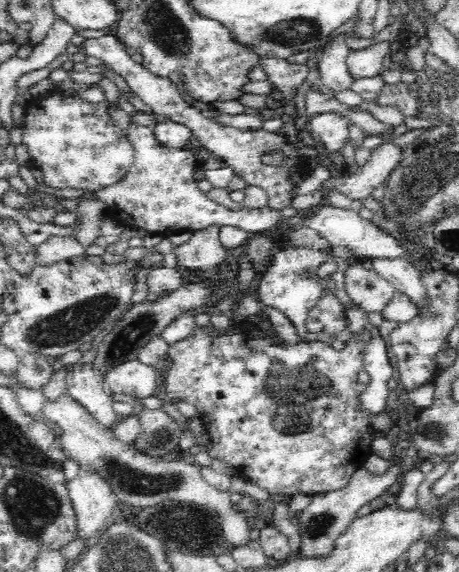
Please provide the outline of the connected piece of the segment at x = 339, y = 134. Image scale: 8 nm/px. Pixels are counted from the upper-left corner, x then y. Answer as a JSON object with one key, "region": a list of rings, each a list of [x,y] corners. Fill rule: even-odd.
{"region":[[[323,113],[309,119],[312,131],[318,134],[320,141],[331,153],[339,151],[349,139],[349,121],[341,115]]]}

